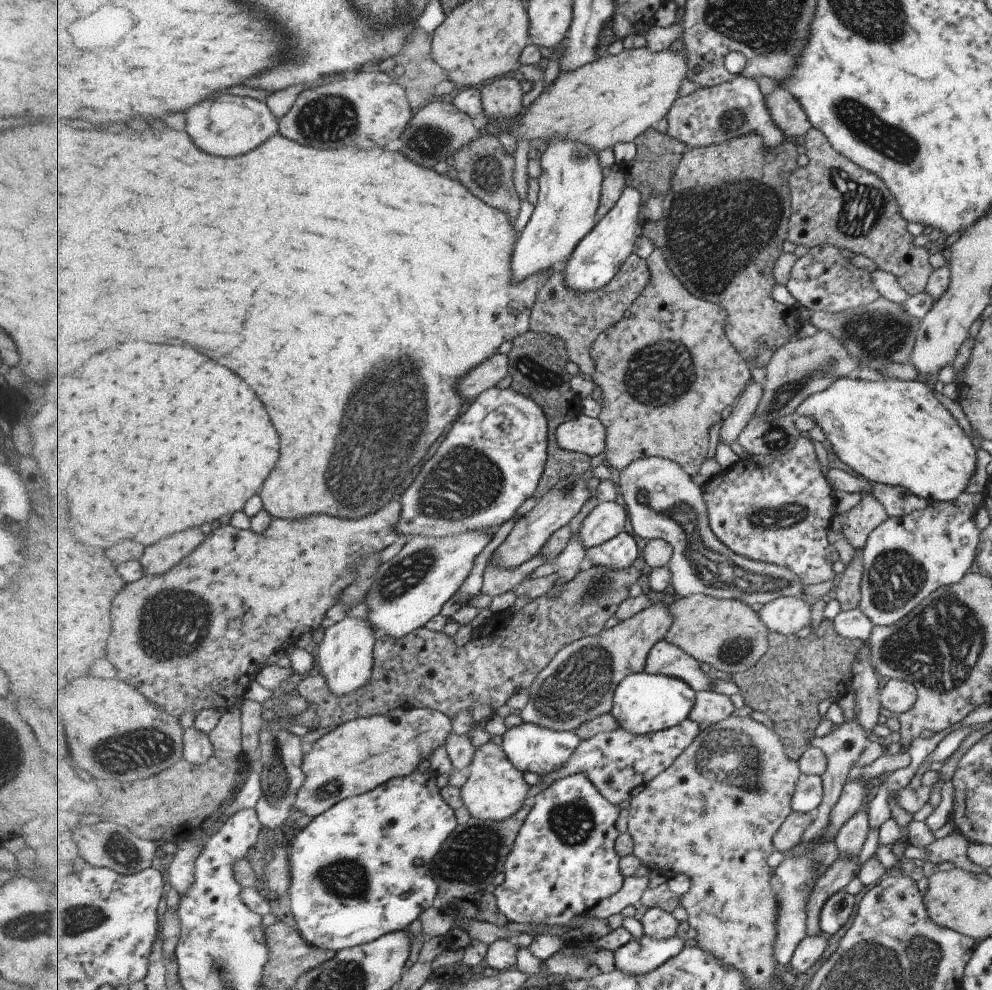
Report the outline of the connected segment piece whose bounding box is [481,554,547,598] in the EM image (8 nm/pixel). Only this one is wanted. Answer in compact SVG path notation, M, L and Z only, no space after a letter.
M542 554L534 556L532 560L528 560L526 564L522 564L516 570L505 569L496 565L488 564L488 568L484 572L484 587L482 594L488 596L500 596L506 594L510 590L515 591L525 578L530 575L535 569L547 563L547 560Z

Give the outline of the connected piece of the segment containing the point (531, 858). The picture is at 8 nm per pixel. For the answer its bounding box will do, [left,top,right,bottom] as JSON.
[494,773,624,926]

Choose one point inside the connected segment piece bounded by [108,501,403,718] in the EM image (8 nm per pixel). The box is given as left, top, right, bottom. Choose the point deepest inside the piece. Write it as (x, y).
(191, 639)

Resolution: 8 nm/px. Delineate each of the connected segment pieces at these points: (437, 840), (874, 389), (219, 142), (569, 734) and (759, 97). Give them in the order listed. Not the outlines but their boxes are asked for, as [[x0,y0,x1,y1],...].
[[290,769,460,953],[797,376,976,502],[186,94,281,156],[503,722,581,776],[668,74,787,151]]

